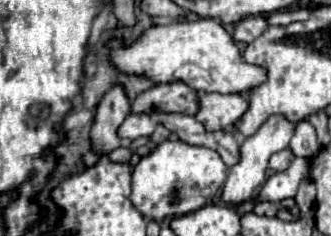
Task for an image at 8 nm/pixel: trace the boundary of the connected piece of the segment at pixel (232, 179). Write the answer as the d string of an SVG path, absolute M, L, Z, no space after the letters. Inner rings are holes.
M271 117L265 125L259 127L259 131L255 135L251 135L251 137L245 139L245 143L241 145L241 159L239 159L237 165L233 165L229 169L229 177L227 177L225 185L223 185L223 195L221 195L223 203L239 203L239 201L251 199L255 195L255 191L265 181L269 157L289 145L293 129L295 129L295 123L287 121L285 117Z

